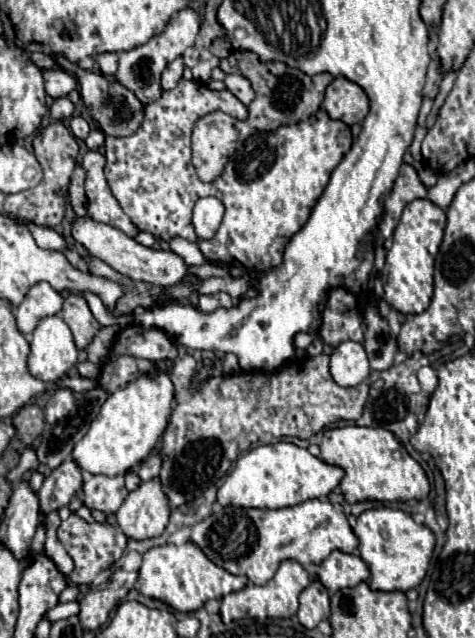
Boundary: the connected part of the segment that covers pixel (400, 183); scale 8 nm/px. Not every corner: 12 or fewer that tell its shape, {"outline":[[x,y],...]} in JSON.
{"outline":[[402,165],[378,231],[392,237],[402,209],[426,197],[428,189],[412,165]]}

